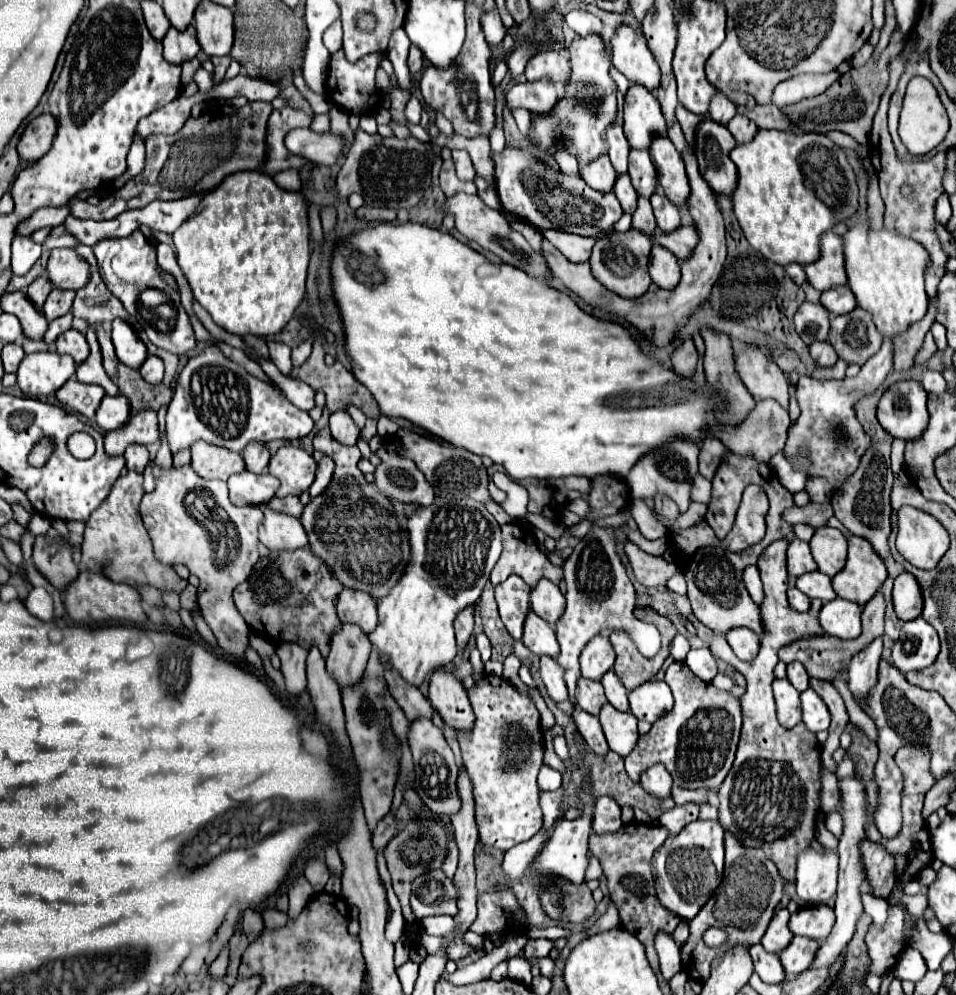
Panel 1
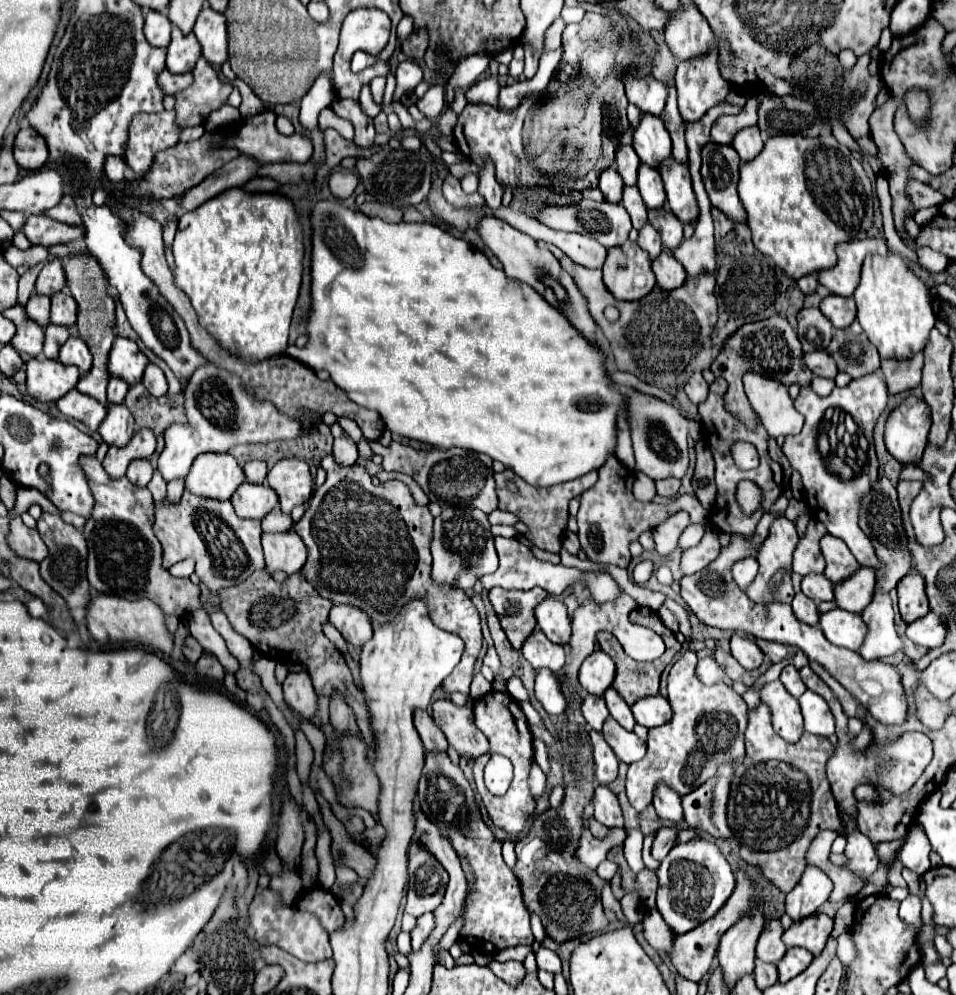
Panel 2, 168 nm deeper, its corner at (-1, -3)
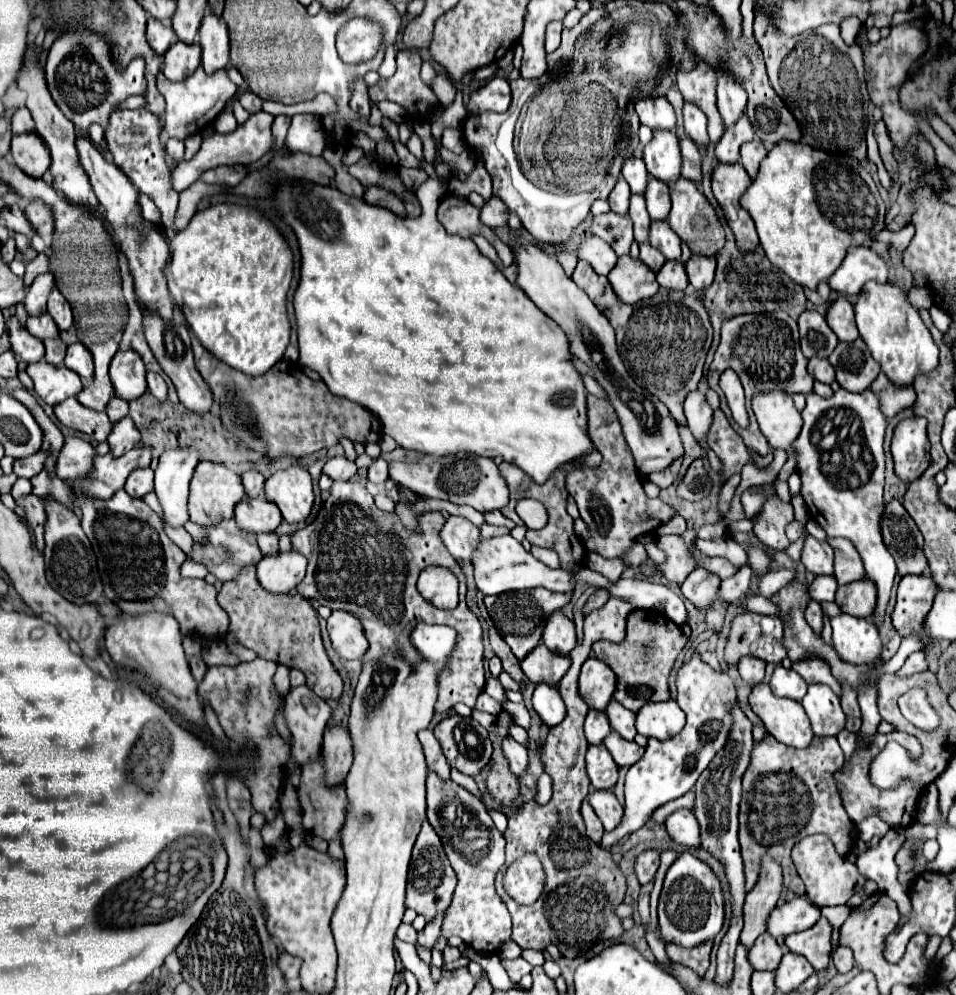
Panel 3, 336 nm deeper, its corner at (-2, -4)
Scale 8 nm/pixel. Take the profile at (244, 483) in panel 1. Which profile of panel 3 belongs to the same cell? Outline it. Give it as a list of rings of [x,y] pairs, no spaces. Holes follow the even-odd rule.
[[[246,495],[236,505],[234,519],[240,529],[266,533],[266,531],[274,531],[280,525],[282,515],[280,515],[280,509],[274,503],[270,503],[264,495],[258,495],[258,497]]]

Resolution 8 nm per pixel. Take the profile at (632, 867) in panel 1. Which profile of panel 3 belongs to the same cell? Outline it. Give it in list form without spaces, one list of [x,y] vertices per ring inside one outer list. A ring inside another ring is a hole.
[[[588,799],[582,801],[582,817],[584,817],[584,823],[586,823],[586,835],[588,835],[592,841],[600,843],[602,833],[604,833],[604,827],[602,827],[600,819],[596,817],[596,813],[594,813],[592,805],[588,803]]]

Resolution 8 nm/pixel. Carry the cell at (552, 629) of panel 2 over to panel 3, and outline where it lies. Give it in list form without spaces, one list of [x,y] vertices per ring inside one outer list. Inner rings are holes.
[[[554,611],[546,619],[546,627],[542,633],[542,643],[560,655],[568,655],[576,647],[574,623],[562,611]]]

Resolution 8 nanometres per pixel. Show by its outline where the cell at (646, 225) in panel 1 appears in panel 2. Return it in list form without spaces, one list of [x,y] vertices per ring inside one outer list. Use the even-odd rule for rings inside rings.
[[[645,224],[643,230],[639,230],[637,244],[649,254],[651,260],[655,260],[661,254],[661,250],[663,250],[663,246],[659,242],[659,234],[657,234],[657,230],[651,224]]]

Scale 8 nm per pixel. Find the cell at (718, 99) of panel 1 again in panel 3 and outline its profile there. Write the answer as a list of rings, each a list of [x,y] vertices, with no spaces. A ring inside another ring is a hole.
[[[742,115],[738,119],[738,123],[734,123],[732,127],[726,129],[726,133],[722,135],[722,139],[716,143],[716,157],[720,163],[738,163],[740,161],[740,145],[744,141],[752,141],[754,139],[754,131],[752,125],[748,123],[748,117]]]

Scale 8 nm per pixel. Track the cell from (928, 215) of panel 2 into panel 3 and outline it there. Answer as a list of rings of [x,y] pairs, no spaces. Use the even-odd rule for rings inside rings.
[[[912,224],[907,225],[900,231],[892,232],[888,229],[883,229],[873,237],[873,241],[882,240],[888,245],[896,248],[898,251],[903,252],[910,244],[915,233],[915,228]]]

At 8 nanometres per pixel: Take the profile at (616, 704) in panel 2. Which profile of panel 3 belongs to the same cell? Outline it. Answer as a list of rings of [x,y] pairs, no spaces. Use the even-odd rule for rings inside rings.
[[[612,699],[610,705],[606,707],[606,715],[608,715],[614,731],[618,731],[628,741],[634,739],[636,727],[634,727],[634,713],[632,711],[628,711],[624,705],[620,705],[620,703],[616,703],[616,699]]]

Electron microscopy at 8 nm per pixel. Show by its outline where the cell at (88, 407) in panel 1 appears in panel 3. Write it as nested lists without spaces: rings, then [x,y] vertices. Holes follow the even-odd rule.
[[[76,397],[66,399],[60,405],[54,405],[54,413],[58,417],[58,421],[74,431],[82,431],[90,437],[94,437],[98,443],[106,441],[108,433],[112,431],[112,421],[108,419],[108,415],[102,411],[92,411],[88,407],[84,407]]]

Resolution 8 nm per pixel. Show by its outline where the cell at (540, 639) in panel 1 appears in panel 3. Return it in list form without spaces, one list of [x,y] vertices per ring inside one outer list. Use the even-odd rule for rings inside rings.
[[[542,643],[532,649],[526,659],[520,663],[522,671],[532,683],[550,683],[558,685],[558,681],[564,677],[564,673],[570,667],[570,657],[568,655],[556,655],[554,651],[548,651]]]

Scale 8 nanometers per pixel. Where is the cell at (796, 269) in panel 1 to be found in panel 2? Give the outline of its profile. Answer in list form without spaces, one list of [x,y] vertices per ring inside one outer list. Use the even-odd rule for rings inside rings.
[[[809,274],[809,276],[803,276],[803,278],[797,280],[797,286],[801,288],[803,294],[811,294],[811,292],[815,292],[817,284],[819,284],[819,282],[817,282],[817,276],[815,276],[815,274]]]

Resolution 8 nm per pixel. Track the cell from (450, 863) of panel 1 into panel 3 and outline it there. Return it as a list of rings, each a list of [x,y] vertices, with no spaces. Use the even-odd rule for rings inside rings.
[[[446,911],[440,913],[440,915],[436,915],[436,919],[432,919],[432,923],[428,923],[428,925],[418,933],[418,945],[420,945],[420,947],[432,949],[432,947],[436,945],[438,937],[442,935],[442,933],[440,933],[440,925],[444,923],[444,915],[446,915]]]

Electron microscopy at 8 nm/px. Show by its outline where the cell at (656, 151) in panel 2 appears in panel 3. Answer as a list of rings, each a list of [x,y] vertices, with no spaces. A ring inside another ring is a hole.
[[[654,131],[652,141],[644,147],[644,161],[648,173],[664,183],[680,177],[680,147],[678,137],[670,131]]]

